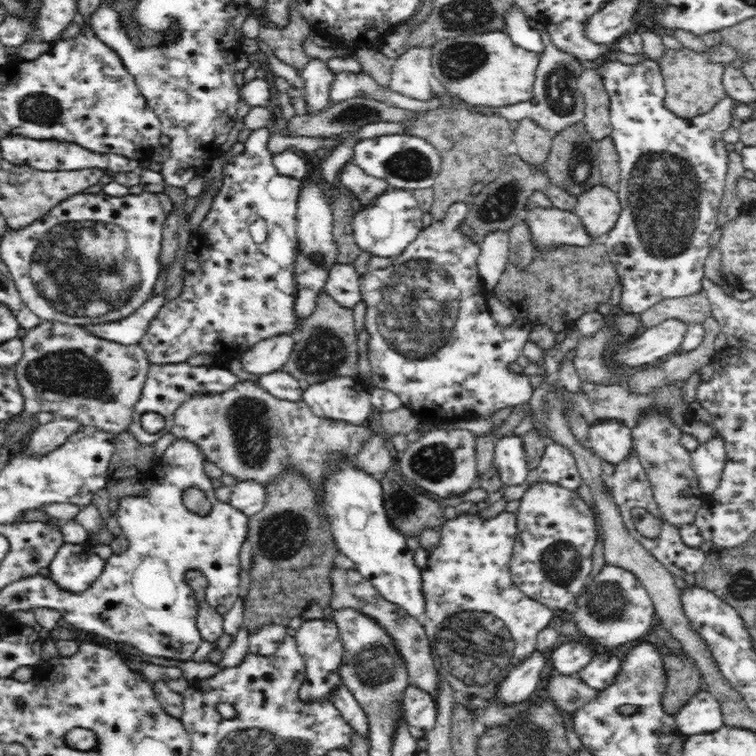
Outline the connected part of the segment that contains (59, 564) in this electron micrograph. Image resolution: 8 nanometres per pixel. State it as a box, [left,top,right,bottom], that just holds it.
[48,544,105,594]

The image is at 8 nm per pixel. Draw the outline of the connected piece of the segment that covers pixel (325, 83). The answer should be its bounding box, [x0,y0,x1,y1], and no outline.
[300,58,335,113]

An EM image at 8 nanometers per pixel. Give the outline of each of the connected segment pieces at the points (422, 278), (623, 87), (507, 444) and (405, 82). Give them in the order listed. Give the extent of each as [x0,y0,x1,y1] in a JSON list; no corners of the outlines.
[[360,201,535,418],[596,58,737,315],[492,435,529,487],[384,46,433,100]]

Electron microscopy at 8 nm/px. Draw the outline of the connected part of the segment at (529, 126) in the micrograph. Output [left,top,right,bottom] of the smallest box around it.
[513,118,552,168]

